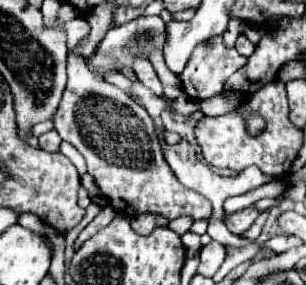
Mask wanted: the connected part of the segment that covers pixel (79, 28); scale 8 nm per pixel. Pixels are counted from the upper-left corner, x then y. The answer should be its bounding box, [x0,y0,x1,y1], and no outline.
[61,17,89,49]

